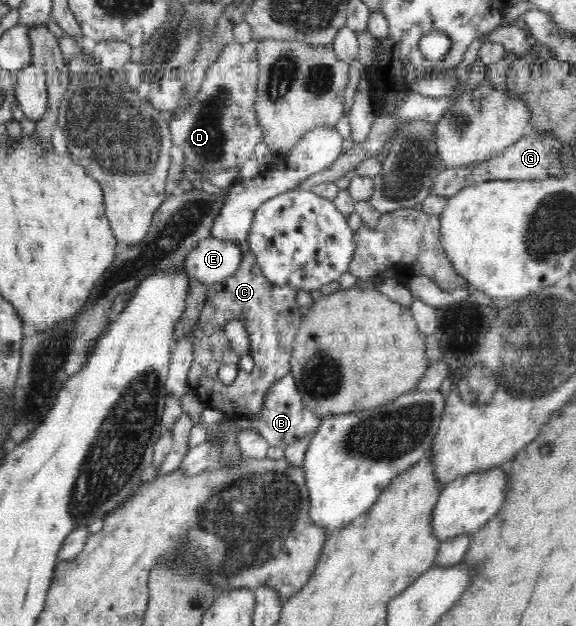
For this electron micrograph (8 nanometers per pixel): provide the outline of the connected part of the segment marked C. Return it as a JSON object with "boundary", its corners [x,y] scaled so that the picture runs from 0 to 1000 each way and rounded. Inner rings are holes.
{"boundary":[[[436,403],[420,409],[413,430],[382,452],[363,458],[354,494],[345,506],[344,516],[333,522],[330,537],[340,535],[340,580],[330,593],[328,620],[344,633],[344,639],[356,652],[384,657],[399,673],[410,666],[444,663],[457,657],[460,636],[465,625],[490,602],[503,596],[503,572],[509,556],[509,542],[524,513],[523,489],[514,482],[517,463],[500,457],[486,457],[469,452],[455,439],[446,411]],[[399,513],[422,513],[432,542],[431,565],[441,573],[441,589],[431,596],[417,589],[413,567],[401,558],[396,540],[389,532],[389,522]],[[399,561],[398,567],[384,562]],[[347,573],[354,577],[368,573],[389,573],[389,580],[410,580],[413,601],[399,615],[389,615],[378,604],[378,593],[387,583],[372,583],[372,593],[365,593],[365,583],[347,586]],[[347,593],[361,593],[358,599],[372,599],[372,605],[351,605],[340,602]]]}

